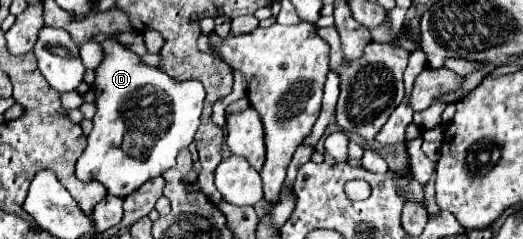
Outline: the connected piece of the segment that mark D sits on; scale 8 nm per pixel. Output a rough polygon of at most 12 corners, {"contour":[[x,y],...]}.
{"contour":[[110,33],[78,177],[128,197],[176,165],[204,87]]}

